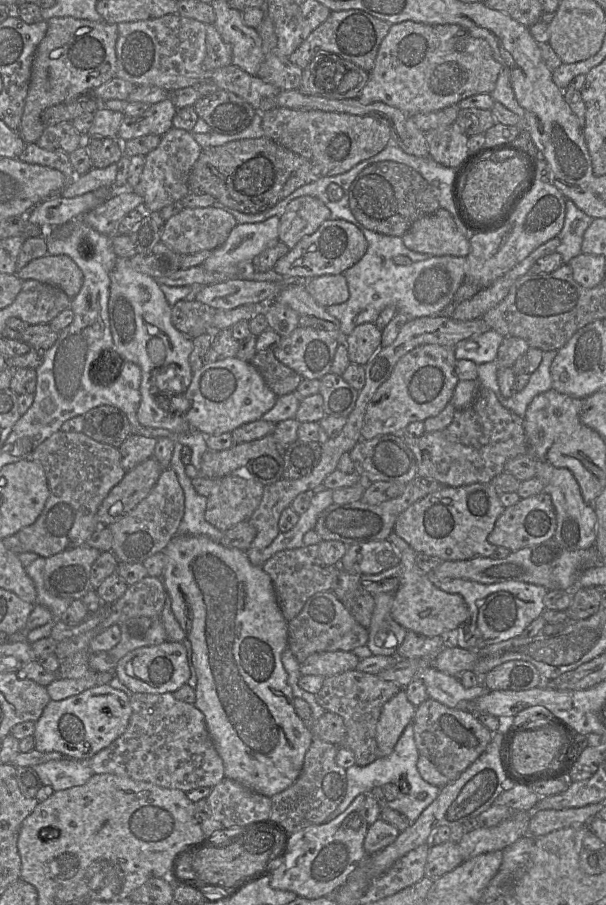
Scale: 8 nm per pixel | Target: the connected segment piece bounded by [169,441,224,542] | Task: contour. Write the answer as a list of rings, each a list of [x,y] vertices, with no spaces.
[[[174,441],[174,450],[169,467],[176,473],[178,482],[185,496],[185,511],[175,536],[206,536],[220,542],[224,532],[212,526],[205,519],[207,497],[196,492],[189,476],[185,473],[185,465],[181,461],[182,444]]]

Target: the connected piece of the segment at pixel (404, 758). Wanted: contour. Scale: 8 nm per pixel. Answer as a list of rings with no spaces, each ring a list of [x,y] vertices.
[[[411,722],[406,726],[390,755],[377,757],[372,763],[366,766],[354,764],[346,769],[347,790],[345,797],[336,810],[328,817],[327,821],[344,813],[358,795],[370,793],[374,787],[382,787],[387,783],[398,785],[402,792],[395,800],[388,801],[387,806],[406,816],[411,823],[416,821],[423,810],[437,798],[441,790],[438,786],[428,783],[421,777],[417,769],[418,758],[419,752],[415,743],[413,724]]]

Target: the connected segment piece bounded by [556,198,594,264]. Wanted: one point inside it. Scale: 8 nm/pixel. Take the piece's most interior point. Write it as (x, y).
(576, 222)

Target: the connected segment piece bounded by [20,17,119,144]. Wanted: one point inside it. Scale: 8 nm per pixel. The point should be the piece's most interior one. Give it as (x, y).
(75, 56)

